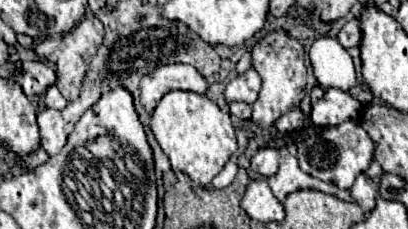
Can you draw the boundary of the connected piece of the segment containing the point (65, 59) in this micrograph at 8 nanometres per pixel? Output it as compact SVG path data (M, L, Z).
M93 16L93 18L85 18L69 34L61 36L61 38L47 38L47 40L43 40L43 42L39 42L35 46L35 54L41 60L47 60L47 62L51 62L55 66L55 72L57 72L55 86L61 90L65 100L77 100L79 98L81 82L83 82L85 72L87 72L89 60L93 58L93 54L101 46L101 40L103 40L103 24L101 24L99 18Z

